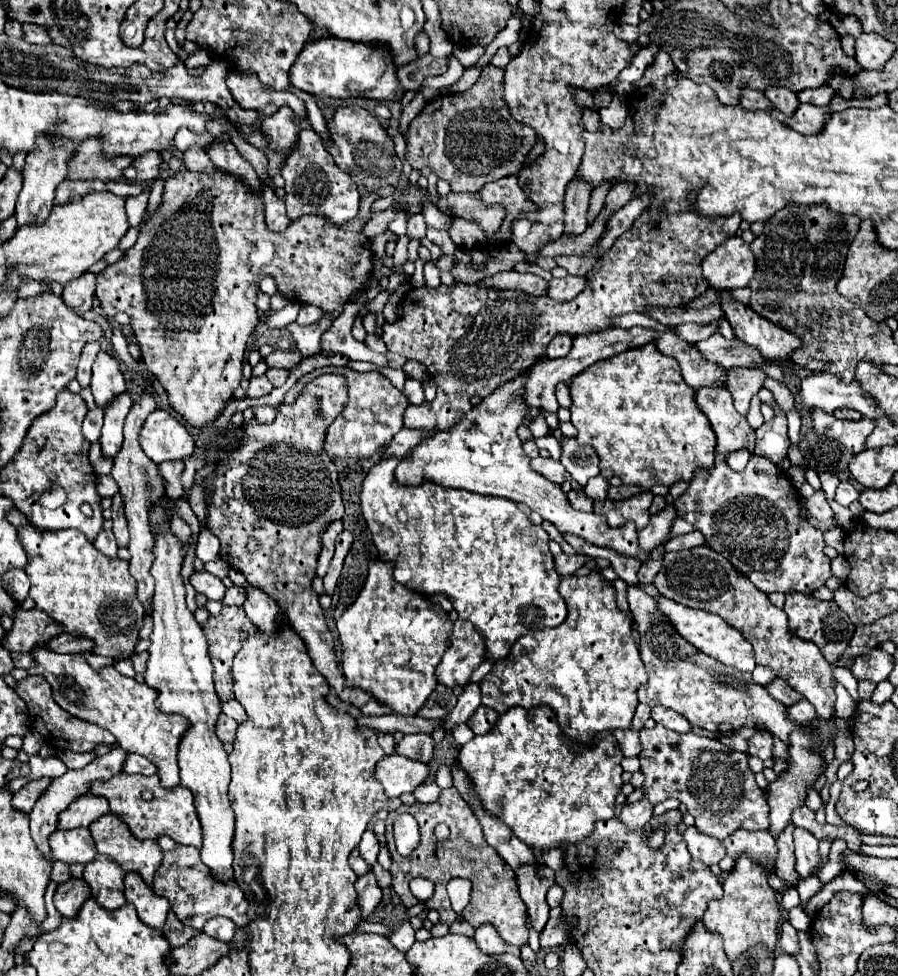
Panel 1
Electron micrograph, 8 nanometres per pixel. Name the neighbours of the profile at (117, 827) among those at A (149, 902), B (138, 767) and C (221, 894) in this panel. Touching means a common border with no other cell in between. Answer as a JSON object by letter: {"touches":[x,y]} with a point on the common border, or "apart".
{"A":{"touches":[141,877]},"B":"apart","C":{"touches":[160,863]}}

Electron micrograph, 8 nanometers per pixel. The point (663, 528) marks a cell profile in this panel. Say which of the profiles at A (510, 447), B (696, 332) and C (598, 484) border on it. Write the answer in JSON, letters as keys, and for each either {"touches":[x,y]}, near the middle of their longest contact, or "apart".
{"A":{"touches":[639,544]},"B":"apart","C":"apart"}

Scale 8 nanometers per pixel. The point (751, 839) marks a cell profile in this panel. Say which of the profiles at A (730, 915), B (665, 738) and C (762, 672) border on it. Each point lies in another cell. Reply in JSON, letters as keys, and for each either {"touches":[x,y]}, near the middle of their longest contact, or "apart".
{"A":{"touches":[754,860]},"B":{"touches":[744,829]},"C":"apart"}

